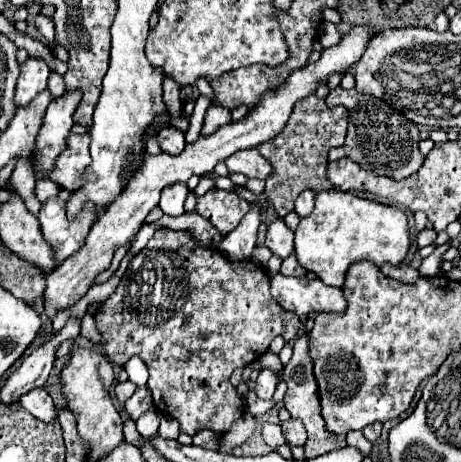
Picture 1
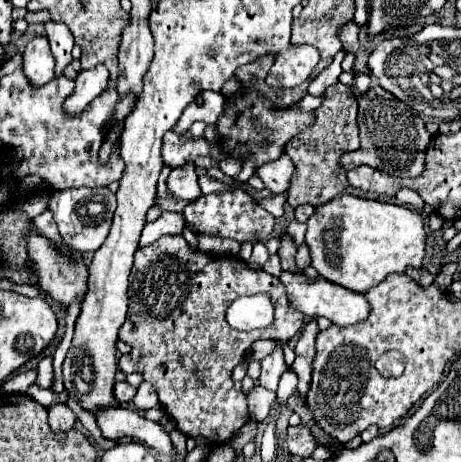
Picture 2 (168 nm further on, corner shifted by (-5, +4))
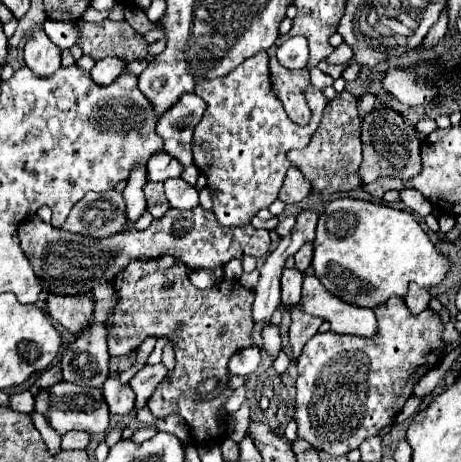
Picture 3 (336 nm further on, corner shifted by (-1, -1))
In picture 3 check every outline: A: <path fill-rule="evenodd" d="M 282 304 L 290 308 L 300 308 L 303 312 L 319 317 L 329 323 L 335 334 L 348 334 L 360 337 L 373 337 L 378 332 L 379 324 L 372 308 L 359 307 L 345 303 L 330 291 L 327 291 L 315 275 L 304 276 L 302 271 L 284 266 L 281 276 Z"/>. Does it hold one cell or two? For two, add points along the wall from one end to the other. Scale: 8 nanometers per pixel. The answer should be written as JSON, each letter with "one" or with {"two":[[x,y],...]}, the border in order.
{"A":{"two":[[304,276],[302,278],[300,296],[291,307]]}}

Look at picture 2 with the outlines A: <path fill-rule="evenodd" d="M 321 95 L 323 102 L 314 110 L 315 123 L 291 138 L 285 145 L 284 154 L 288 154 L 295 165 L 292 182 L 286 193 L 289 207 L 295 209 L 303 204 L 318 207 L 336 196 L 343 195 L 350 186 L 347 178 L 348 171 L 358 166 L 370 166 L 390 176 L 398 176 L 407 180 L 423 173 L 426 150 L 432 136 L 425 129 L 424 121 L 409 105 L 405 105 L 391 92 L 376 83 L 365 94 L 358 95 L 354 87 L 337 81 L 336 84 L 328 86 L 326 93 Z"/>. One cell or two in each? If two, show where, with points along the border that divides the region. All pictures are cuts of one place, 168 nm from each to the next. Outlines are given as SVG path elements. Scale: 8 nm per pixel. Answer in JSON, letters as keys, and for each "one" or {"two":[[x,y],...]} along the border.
{"A":{"two":[[358,95],[356,122],[359,147],[340,157],[340,165],[347,171]]}}

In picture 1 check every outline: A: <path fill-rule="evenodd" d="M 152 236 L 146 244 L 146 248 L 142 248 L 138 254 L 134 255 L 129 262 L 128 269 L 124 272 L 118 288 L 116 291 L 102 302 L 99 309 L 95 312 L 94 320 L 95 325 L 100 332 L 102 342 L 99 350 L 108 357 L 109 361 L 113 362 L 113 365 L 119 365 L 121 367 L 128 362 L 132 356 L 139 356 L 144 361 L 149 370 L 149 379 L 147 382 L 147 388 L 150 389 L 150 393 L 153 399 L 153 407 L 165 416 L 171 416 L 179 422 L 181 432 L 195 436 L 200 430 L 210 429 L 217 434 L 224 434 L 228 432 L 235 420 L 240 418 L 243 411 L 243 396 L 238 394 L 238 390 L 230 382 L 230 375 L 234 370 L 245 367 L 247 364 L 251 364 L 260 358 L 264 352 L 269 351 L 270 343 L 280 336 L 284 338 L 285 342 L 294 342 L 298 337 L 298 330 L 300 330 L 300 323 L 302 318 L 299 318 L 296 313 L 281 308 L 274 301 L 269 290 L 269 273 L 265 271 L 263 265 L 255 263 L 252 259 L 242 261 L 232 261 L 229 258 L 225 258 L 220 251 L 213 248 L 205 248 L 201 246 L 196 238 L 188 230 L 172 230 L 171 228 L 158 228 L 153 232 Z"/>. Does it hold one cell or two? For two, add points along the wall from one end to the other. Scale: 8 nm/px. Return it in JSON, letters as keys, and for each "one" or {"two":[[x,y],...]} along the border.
{"A":"one"}

